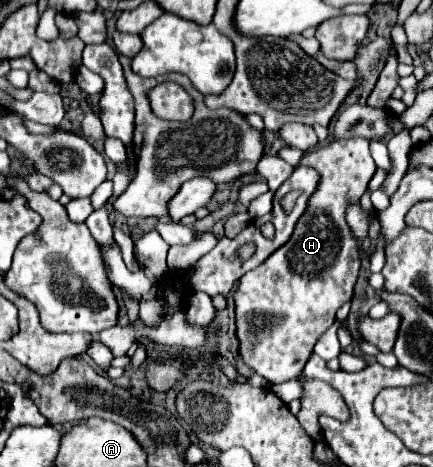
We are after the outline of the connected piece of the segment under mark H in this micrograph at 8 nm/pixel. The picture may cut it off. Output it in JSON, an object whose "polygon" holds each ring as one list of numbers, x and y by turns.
{"polygon":[[337,140,327,146,321,146,319,150,311,150,303,156,301,160,303,166,309,166,319,172,319,184,313,196,307,202,307,210,301,214,295,232,291,234,289,242,283,244,277,252,273,252,265,264,259,268,247,272,233,294,235,300,235,336,239,342,239,356,241,360,261,374,265,380,271,384,281,384,287,380,299,380,303,388,301,396,301,410,297,414,299,424,303,430,313,438,319,440,319,424,317,418,321,414,331,416,335,420,349,420,349,408,343,400,341,394,337,394,335,388,329,388,327,382,321,380,309,380,303,376,303,368,309,362,313,354,313,346,319,340,323,332,327,332,335,324,335,312,351,302,357,292,357,274,359,274,359,250,357,250,357,240,353,238,347,222,345,222,345,206,347,200,361,198,363,192,367,190,369,180,373,178,377,166,369,154,369,142,367,140]]}

